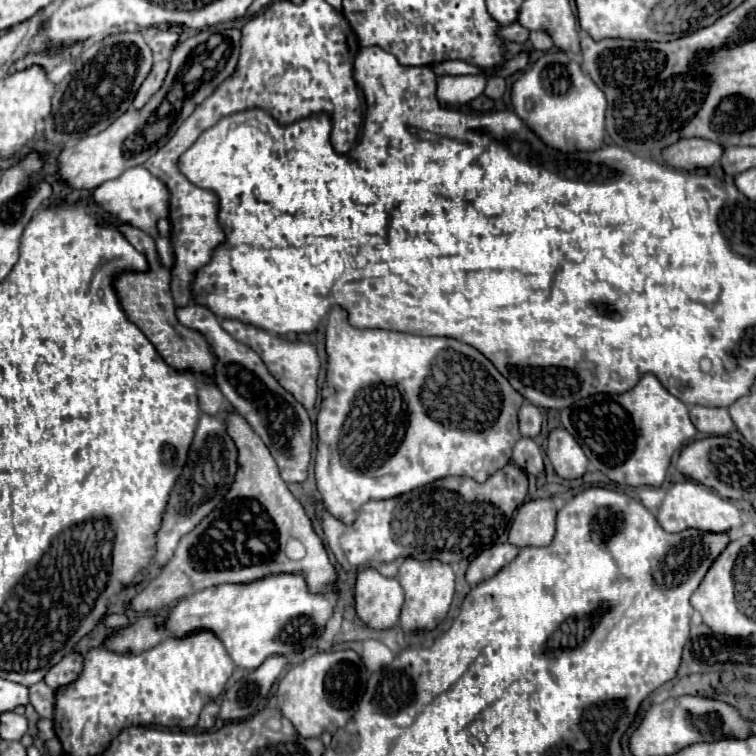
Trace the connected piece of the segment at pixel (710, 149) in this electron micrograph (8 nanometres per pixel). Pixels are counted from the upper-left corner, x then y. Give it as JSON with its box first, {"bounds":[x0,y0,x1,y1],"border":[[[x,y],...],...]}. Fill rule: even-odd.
{"bounds":[662,138,724,170],"border":[[[682,138],[680,142],[662,150],[664,162],[680,170],[710,168],[720,162],[722,154],[724,148],[718,142],[704,138]]]}

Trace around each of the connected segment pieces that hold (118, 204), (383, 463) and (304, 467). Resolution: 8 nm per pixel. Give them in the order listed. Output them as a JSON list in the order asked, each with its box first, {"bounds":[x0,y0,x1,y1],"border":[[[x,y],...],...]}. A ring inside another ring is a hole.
[{"bounds":[94,166,174,268],"border":[[[136,166],[136,168],[128,168],[122,176],[114,178],[114,180],[108,180],[104,182],[102,186],[96,188],[94,192],[94,202],[100,204],[104,210],[108,210],[110,214],[118,216],[120,220],[124,220],[126,224],[130,226],[136,226],[148,234],[152,234],[156,238],[156,248],[158,248],[158,254],[160,254],[160,260],[164,262],[164,266],[172,268],[174,264],[174,252],[172,252],[172,246],[170,246],[170,240],[168,238],[162,238],[156,230],[156,222],[160,218],[166,218],[168,216],[168,200],[170,200],[170,192],[166,188],[166,184],[152,176],[144,166]]]},{"bounds":[314,306,524,524],"border":[[[334,306],[326,326],[326,354],[328,354],[328,372],[326,372],[326,384],[322,388],[322,406],[316,420],[318,454],[316,454],[314,474],[316,474],[316,486],[322,496],[324,508],[340,522],[352,524],[358,516],[360,506],[366,504],[368,500],[394,498],[446,476],[470,476],[470,478],[476,478],[478,482],[484,482],[488,476],[500,470],[500,466],[506,466],[510,462],[512,448],[516,444],[518,410],[524,398],[508,384],[508,380],[496,370],[496,366],[470,344],[464,344],[454,338],[438,338],[438,336],[426,338],[426,336],[404,334],[404,332],[392,332],[392,330],[372,330],[372,328],[360,330],[350,326],[348,312],[342,306]]]},{"bounds":[176,304,312,482],"border":[[[188,304],[184,308],[176,308],[176,316],[180,324],[186,328],[192,328],[200,332],[214,356],[214,378],[220,386],[226,400],[232,404],[232,408],[256,430],[256,434],[264,440],[268,450],[272,452],[280,474],[286,482],[304,482],[308,478],[308,464],[312,458],[312,420],[306,412],[306,408],[296,402],[296,398],[286,392],[276,378],[268,372],[262,358],[242,342],[236,342],[218,322],[214,312],[202,304]]]}]

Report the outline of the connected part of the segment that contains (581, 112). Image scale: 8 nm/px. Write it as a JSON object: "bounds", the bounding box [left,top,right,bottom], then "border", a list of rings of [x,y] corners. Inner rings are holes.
{"bounds":[512,52,604,152],"border":[[[546,52],[540,56],[512,86],[512,104],[524,124],[550,148],[560,152],[588,152],[604,144],[604,92],[582,72],[580,64],[570,60],[566,52]],[[526,98],[534,100],[534,108],[526,112]]]}

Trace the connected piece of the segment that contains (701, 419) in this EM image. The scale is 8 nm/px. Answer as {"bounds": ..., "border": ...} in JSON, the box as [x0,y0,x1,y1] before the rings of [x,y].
{"bounds":[690,406,734,436],"border":[[[692,406],[690,418],[692,418],[696,430],[706,436],[724,436],[734,430],[734,422],[728,414],[728,408]]]}

